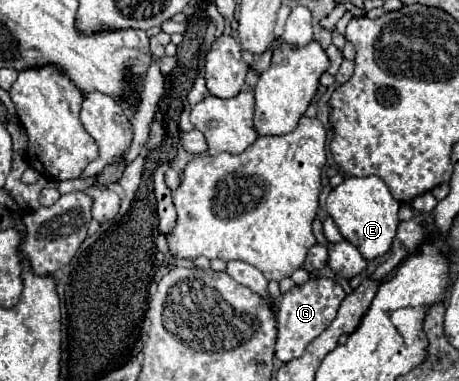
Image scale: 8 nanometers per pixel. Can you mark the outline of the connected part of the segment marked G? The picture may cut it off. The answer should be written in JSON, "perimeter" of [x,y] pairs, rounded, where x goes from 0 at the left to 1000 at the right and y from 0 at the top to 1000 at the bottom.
{"perimeter":[[[678,730],[660,751],[638,751],[638,761],[621,766],[603,798],[608,803],[608,819],[603,819],[608,882],[603,882],[599,934],[612,950],[651,940],[673,908],[673,898],[691,887],[725,845],[747,782],[752,782],[747,756],[721,730]]]}

